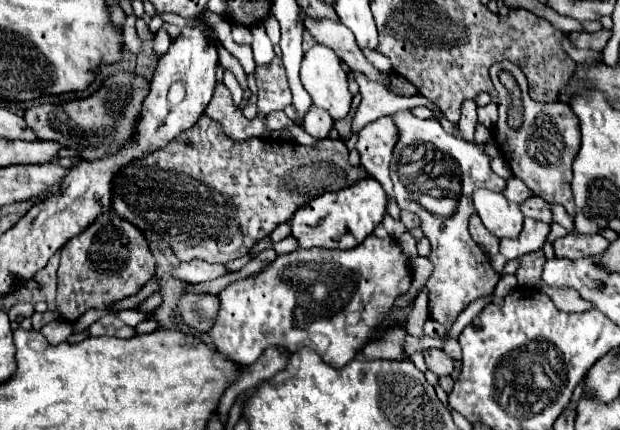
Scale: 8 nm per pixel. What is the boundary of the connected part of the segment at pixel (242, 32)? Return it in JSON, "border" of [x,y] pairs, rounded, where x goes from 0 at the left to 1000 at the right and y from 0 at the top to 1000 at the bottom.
{"border":[[[374,56],[373,72],[379,98],[384,102],[400,102],[408,86],[405,67],[395,60]]]}

